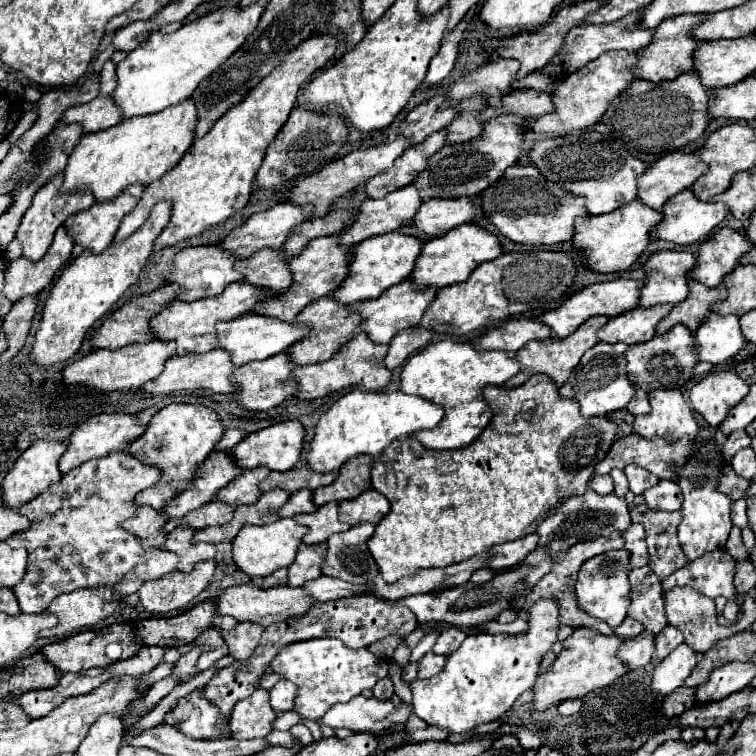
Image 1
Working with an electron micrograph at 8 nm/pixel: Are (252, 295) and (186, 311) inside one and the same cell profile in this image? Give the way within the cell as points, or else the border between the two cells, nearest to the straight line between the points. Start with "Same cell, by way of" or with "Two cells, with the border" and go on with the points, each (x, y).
Same cell, by way of (233, 299), (214, 313)

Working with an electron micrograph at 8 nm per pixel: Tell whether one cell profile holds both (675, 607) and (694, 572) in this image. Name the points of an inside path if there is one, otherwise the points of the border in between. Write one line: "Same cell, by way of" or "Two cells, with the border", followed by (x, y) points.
Two cells, with the border (663, 593), (673, 590), (678, 586), (689, 586), (691, 589), (697, 590), (697, 593), (714, 599)

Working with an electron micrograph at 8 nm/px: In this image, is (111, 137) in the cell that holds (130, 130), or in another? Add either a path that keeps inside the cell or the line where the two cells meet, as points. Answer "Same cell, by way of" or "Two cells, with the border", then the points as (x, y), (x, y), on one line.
Same cell, by way of (118, 130)

